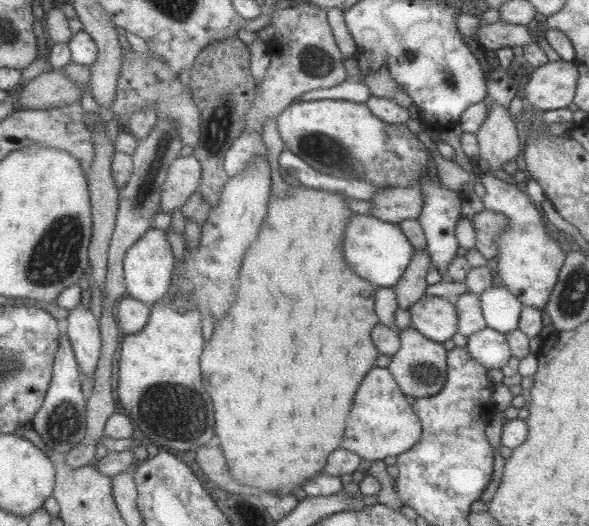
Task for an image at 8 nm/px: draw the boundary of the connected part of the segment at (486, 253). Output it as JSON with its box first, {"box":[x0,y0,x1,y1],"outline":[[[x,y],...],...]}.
{"box":[471,209,509,260],"outline":[[[484,209],[475,214],[471,221],[476,233],[476,250],[487,260],[495,257],[497,238],[509,223],[507,216],[504,213]]]}

